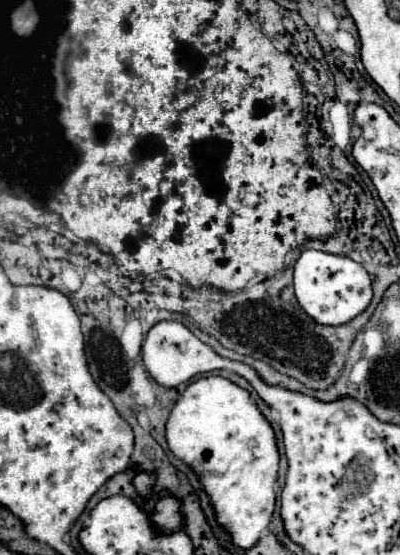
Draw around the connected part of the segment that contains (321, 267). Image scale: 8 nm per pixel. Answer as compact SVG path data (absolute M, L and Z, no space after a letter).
M308 249L294 265L294 295L304 313L318 325L344 325L370 305L372 281L368 271L350 257Z

